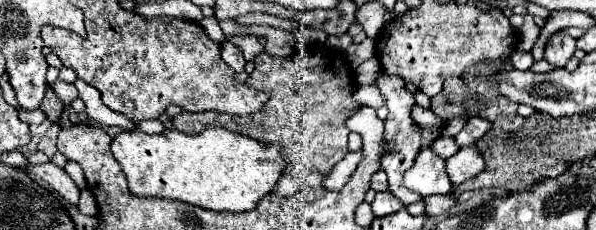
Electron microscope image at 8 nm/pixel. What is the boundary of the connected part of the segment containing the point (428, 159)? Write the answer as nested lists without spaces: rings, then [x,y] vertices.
[[[430,145],[422,147],[414,167],[404,173],[404,185],[422,197],[452,191],[452,183],[446,175],[446,161],[434,153]]]

